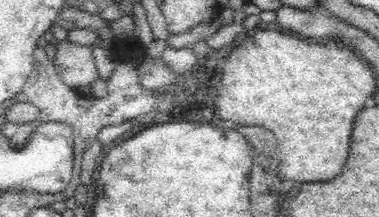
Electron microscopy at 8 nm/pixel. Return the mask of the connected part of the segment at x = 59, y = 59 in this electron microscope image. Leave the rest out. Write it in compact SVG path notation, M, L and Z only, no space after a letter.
M66 39L58 42L53 60L59 78L70 87L91 86L98 79L98 69L92 58L92 50L101 45L98 40L89 46L78 46Z

